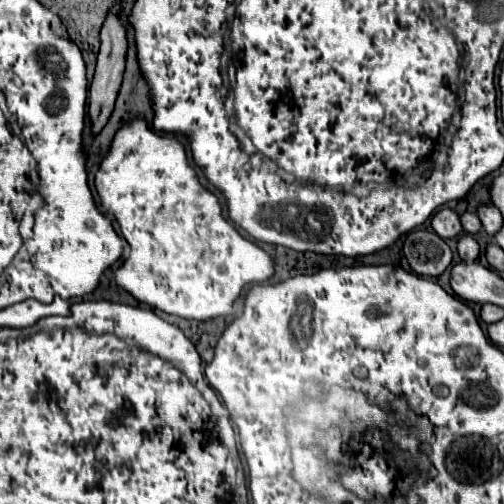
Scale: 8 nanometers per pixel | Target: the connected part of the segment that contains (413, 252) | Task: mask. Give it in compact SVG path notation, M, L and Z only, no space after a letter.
M427 230L409 232L403 244L403 252L413 272L433 278L443 274L453 260L453 252L449 244L435 232L427 232Z

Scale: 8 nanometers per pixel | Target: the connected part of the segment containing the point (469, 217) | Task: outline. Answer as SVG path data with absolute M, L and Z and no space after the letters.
M465 212L465 214L461 216L461 224L463 224L463 230L469 232L469 234L477 234L477 232L483 228L479 216L477 216L477 214L469 214L469 212Z

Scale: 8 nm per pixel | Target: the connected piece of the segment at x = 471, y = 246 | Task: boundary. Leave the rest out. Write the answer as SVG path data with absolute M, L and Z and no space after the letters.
M463 236L457 244L457 250L463 262L475 262L479 256L479 244L473 236Z

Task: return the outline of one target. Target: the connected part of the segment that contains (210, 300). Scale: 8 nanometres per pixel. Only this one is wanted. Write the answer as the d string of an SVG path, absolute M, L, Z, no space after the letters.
M143 120L123 126L111 144L95 176L101 204L117 218L125 240L131 246L129 256L115 270L115 282L145 302L167 314L181 318L209 320L235 312L235 302L247 284L259 284L273 276L273 260L257 244L243 238L231 222L221 216L215 194L205 190L187 162L185 148L171 136L157 136Z

